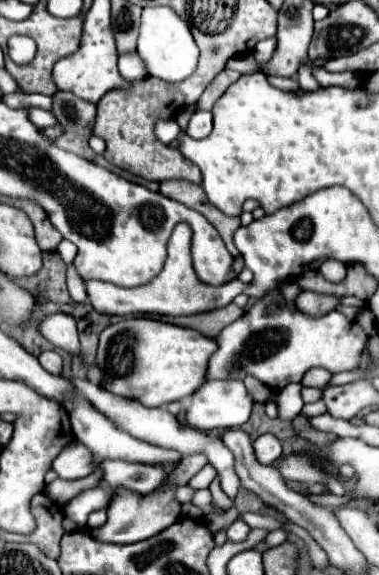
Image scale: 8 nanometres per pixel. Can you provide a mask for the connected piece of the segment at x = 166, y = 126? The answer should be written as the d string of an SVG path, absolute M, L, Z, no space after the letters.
M170 118L170 120L160 120L160 122L156 122L156 126L154 126L154 134L156 137L167 145L176 140L180 132L180 126L178 126L178 122L176 122L174 118Z

